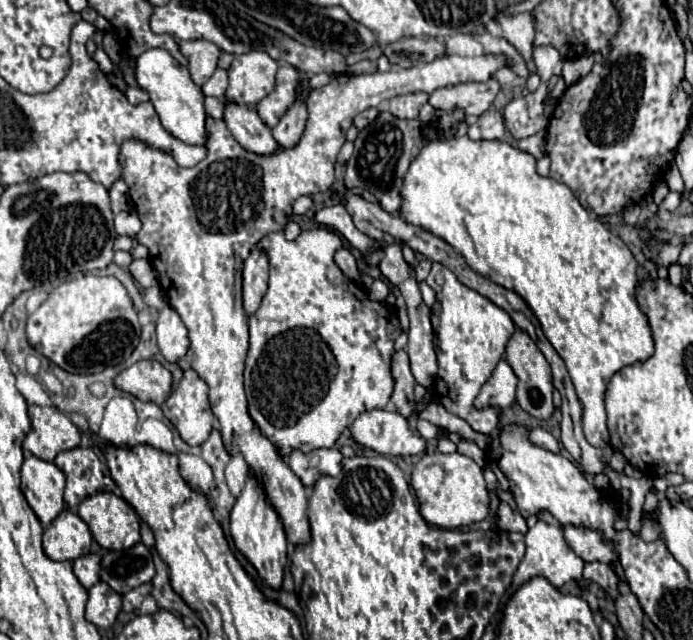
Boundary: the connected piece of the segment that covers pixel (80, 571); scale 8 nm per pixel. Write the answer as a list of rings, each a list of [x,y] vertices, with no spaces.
[[[87,553],[85,557],[79,557],[77,561],[73,561],[73,571],[81,581],[81,585],[87,589],[99,581],[97,569],[101,569],[101,555],[97,553]]]

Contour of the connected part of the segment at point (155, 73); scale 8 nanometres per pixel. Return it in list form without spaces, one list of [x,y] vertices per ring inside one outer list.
[[[149,49],[141,53],[135,63],[135,79],[143,91],[149,93],[149,101],[153,103],[163,127],[177,139],[189,145],[205,145],[205,109],[203,109],[203,93],[191,81],[187,67],[183,67],[177,59],[171,57],[165,49]]]

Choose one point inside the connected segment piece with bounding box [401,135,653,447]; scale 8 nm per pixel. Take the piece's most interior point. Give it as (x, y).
(527, 233)

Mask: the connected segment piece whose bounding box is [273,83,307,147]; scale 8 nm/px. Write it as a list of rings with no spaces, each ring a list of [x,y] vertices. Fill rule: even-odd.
[[[299,83],[295,89],[295,103],[285,111],[285,115],[281,117],[281,121],[273,127],[273,137],[281,147],[293,147],[305,127],[307,121],[307,109],[305,109],[305,97],[307,97],[307,89],[305,83]]]

